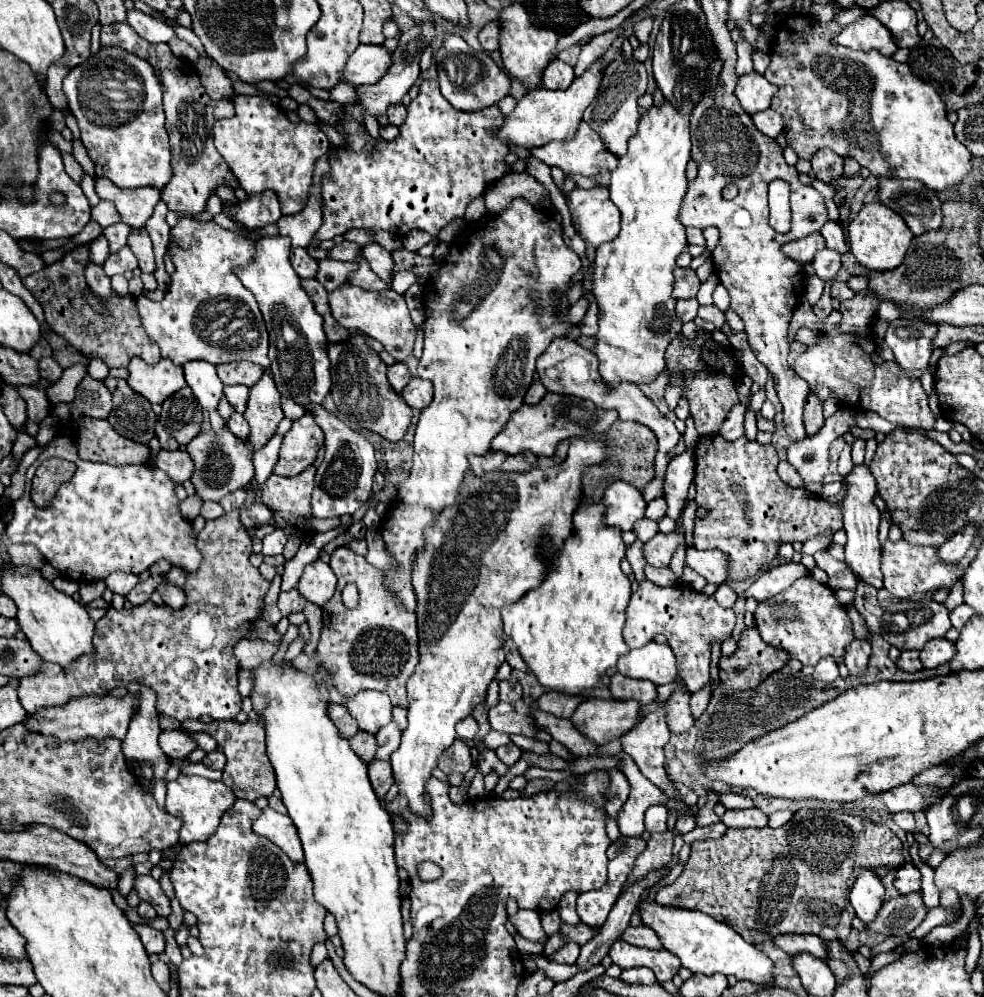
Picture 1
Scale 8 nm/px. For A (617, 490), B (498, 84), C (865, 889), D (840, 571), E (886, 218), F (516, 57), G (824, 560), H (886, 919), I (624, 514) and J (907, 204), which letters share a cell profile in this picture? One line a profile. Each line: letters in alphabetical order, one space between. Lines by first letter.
A I
B
C
D G
E
F
H
J

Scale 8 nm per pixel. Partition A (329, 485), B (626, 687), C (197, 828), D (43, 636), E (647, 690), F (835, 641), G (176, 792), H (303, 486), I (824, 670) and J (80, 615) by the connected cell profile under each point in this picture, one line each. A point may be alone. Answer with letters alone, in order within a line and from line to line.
A
B E
C G
D J
F
H
I

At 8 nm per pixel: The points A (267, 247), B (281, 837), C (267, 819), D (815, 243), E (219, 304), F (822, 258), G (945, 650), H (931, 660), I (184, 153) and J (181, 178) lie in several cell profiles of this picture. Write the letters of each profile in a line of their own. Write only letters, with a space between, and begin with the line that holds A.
A
B C
D
E
F
G H
I J

